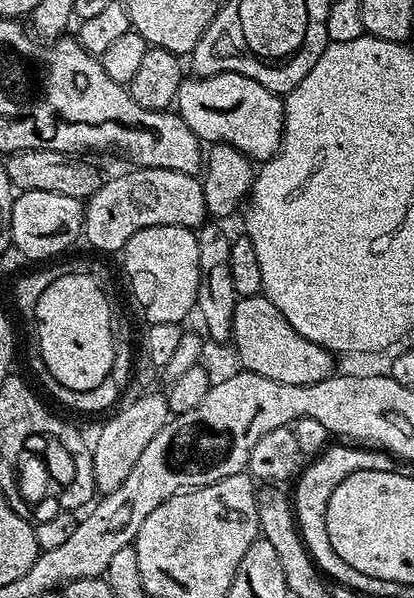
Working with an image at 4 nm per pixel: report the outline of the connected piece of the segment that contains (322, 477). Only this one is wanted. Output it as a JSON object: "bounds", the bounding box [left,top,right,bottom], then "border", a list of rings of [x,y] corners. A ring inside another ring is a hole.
{"bounds":[293,443,397,571],"border":[[[333,443],[326,446],[320,456],[310,460],[306,465],[308,466],[306,468],[304,466],[296,478],[296,481],[298,481],[295,491],[293,490],[294,513],[297,517],[297,526],[301,538],[303,538],[313,561],[316,562],[318,569],[321,571],[325,567],[325,561],[321,561],[321,557],[339,557],[334,547],[331,546],[326,525],[327,503],[330,502],[335,487],[339,487],[339,483],[347,479],[348,475],[354,474],[355,471],[387,470],[394,472],[397,461],[396,458],[381,450],[366,446],[355,446],[351,443]],[[361,457],[381,457],[381,465],[365,465],[365,461],[361,461]],[[313,533],[317,533],[317,537],[313,537]],[[313,541],[317,541],[317,549],[313,549]],[[321,541],[325,541],[325,545],[330,545],[329,549],[321,549]]]}

